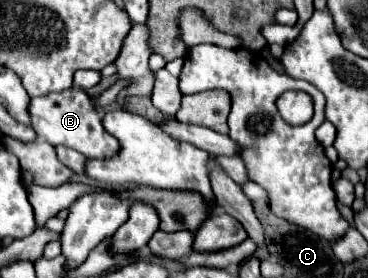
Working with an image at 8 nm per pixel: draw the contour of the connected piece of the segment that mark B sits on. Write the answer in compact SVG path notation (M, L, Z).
M69 88L63 92L31 98L29 116L31 116L31 128L39 134L41 140L53 146L65 144L69 148L77 148L77 152L81 152L85 158L109 158L119 148L117 140L113 140L113 136L105 132L101 124L101 114L93 110L93 106L89 104L87 92L79 88Z

